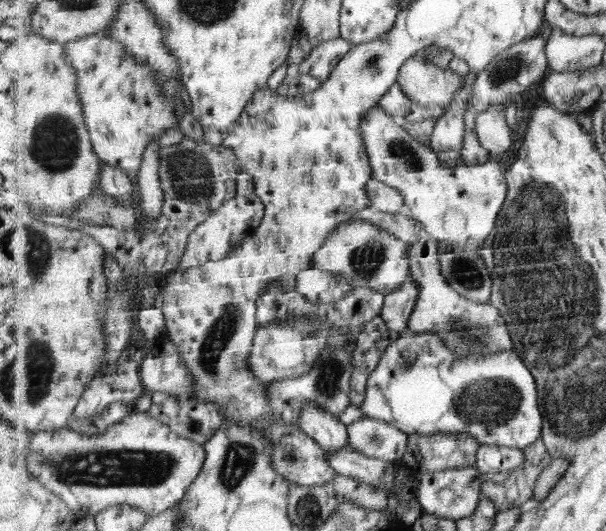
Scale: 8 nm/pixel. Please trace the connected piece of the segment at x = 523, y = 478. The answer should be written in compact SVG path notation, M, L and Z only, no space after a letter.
M542 439L524 448L523 452L523 465L510 471L482 475L482 493L495 501L499 513L535 498L537 479L554 460Z

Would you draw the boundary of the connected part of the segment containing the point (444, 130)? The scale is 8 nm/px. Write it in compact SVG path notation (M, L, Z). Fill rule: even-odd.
M469 70L464 76L463 88L455 94L454 100L447 107L447 112L439 117L435 125L432 140L429 145L436 152L449 152L463 148L464 138L467 132L465 114L471 104L471 95L478 74Z

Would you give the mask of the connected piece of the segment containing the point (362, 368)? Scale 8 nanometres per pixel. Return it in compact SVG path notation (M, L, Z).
M381 316L363 325L361 334L355 339L353 347L353 369L350 402L358 408L363 407L367 398L367 386L371 373L377 368L386 348L402 336L401 332L390 330Z

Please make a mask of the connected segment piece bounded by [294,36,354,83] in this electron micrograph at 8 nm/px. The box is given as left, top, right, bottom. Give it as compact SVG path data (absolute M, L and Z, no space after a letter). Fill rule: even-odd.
M342 36L319 42L317 48L311 50L311 55L307 56L305 62L299 64L294 71L314 76L323 83L331 76L333 68L353 47L354 44Z

